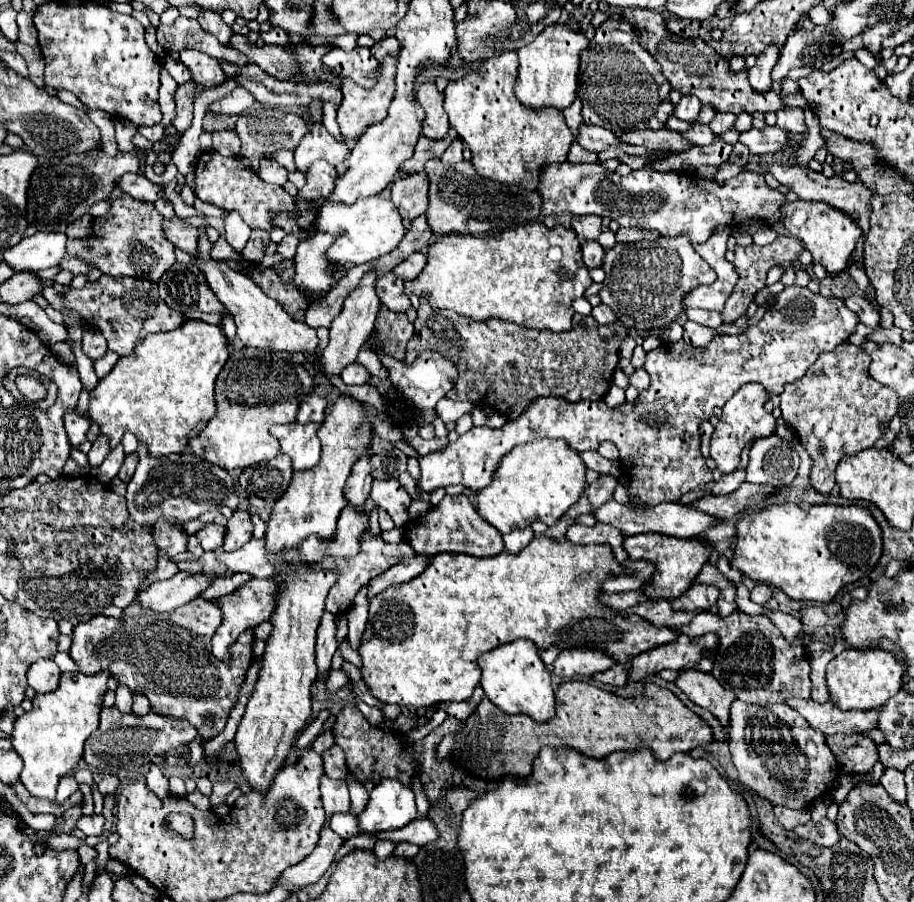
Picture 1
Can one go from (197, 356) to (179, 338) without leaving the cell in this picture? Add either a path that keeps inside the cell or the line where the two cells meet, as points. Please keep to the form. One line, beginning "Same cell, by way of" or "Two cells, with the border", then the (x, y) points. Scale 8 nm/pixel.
Same cell, by way of (189, 348)

